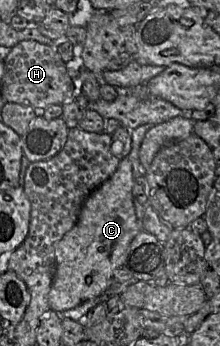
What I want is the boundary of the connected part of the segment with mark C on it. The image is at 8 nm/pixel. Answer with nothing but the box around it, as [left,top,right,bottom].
[48,157,140,313]

